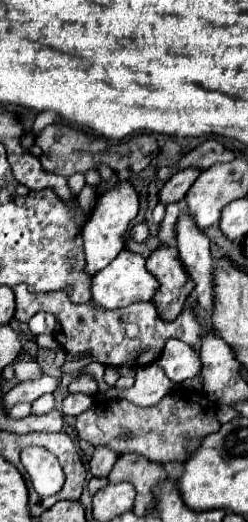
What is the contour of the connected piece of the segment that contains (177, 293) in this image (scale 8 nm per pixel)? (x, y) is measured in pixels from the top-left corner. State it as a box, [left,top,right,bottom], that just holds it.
[146,247,194,321]

